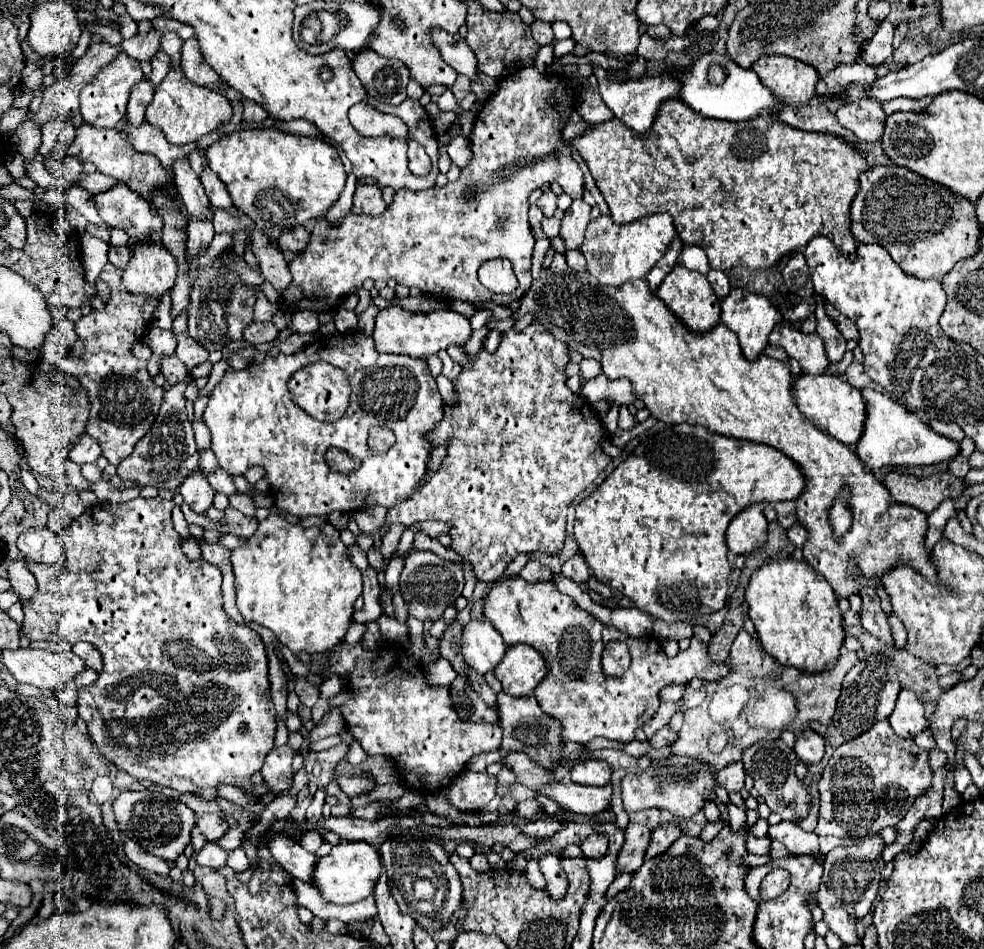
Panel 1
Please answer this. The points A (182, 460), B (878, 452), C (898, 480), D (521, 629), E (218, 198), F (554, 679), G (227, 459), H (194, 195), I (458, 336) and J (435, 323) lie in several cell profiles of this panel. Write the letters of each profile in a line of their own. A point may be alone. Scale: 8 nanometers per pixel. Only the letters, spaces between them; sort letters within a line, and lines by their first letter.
A
B
C
D F
E
G
H
I J

